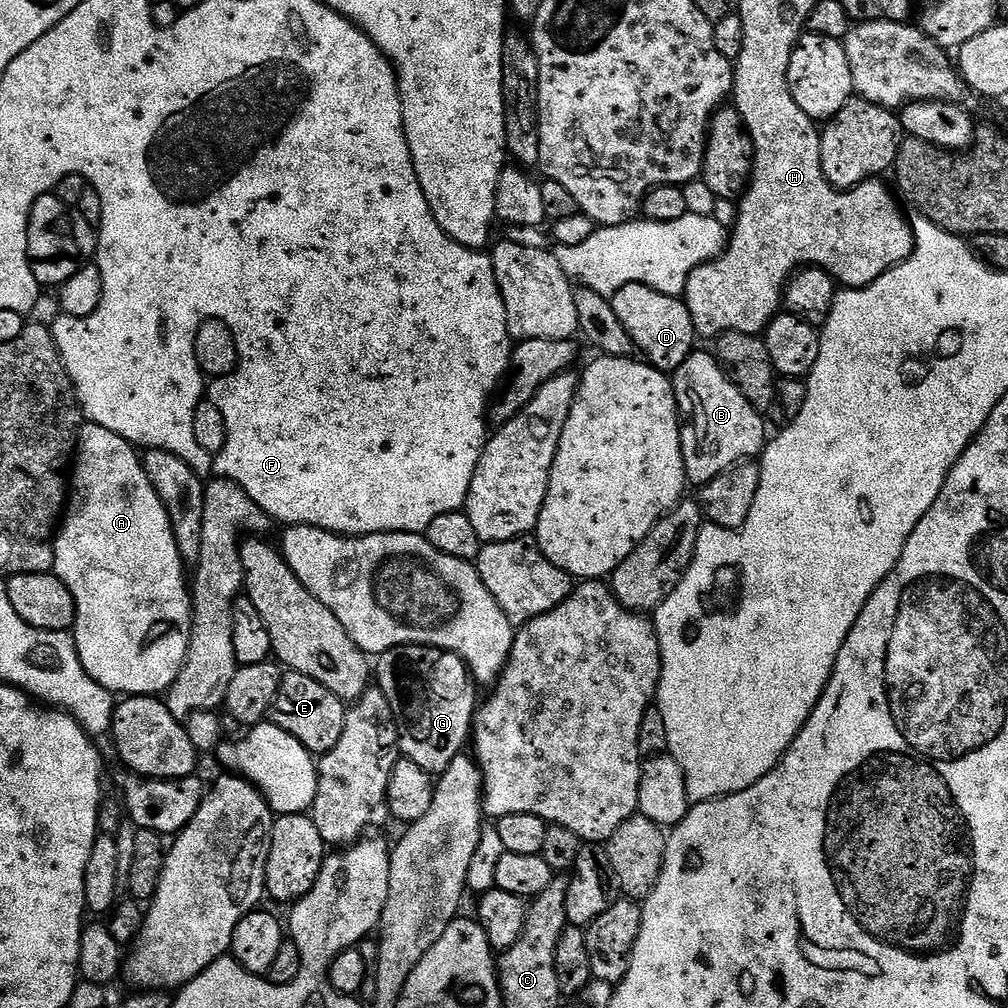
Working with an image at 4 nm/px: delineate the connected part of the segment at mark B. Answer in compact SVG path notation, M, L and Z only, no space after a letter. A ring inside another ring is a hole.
M694 350L671 377L680 410L682 458L689 481L699 486L741 462L751 461L763 453L765 417L756 411L730 382L724 367L711 351Z

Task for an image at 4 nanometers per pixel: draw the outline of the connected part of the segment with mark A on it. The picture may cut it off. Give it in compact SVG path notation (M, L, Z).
M85 423L80 429L78 447L74 453L75 460L70 468L70 495L66 500L66 511L62 516L62 523L54 536L56 550L56 567L54 575L68 587L76 603L76 623L70 635L76 641L78 658L90 678L101 684L106 691L113 694L129 696L154 696L159 697L167 693L168 687L178 678L182 666L186 662L186 654L190 646L192 633L192 594L189 581L184 581L186 565L178 554L178 546L174 542L174 534L170 526L170 518L166 514L164 504L158 498L154 486L150 486L150 478L146 478L144 465L137 449L125 442L121 436L110 430L102 430L102 426Z

